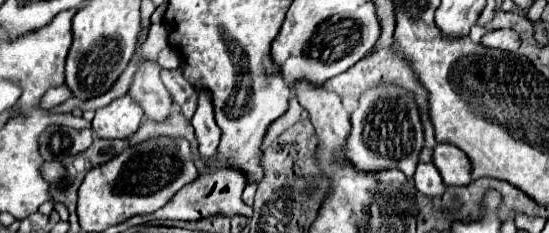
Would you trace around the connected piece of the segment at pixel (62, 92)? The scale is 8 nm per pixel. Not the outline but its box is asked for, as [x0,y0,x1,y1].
[40,84,72,108]

